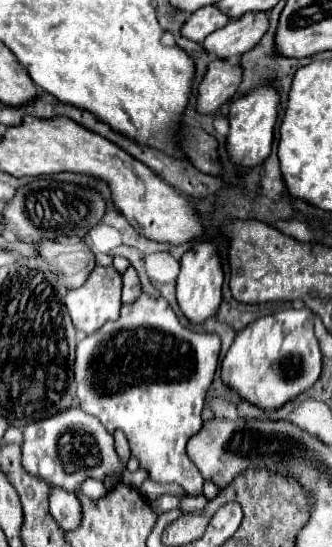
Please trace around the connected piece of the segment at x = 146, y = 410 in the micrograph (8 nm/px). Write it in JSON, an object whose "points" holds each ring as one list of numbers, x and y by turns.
{"points":[[140,293,138,299,134,303,128,303,128,305,122,305,120,309,120,317,116,321,106,321,98,331,86,335,86,339,82,339,76,347,76,365,74,365,74,381,76,381,76,399,78,399,78,407,96,417,110,433,114,433,116,429,122,429,124,435,128,437,130,441,130,447,132,447,132,455,140,459,140,467,148,469,150,471,150,479,156,481,156,483,166,483,166,481,172,481,176,485,180,485,188,495,200,495,202,493,202,485,204,485,204,479,200,479,200,471,196,471,196,465,188,459,186,455,186,443,192,435,196,435,202,427,202,419,200,419,200,413,202,413,202,407,204,407,204,395,206,391,210,389,210,383,214,379,214,371,216,371,216,365,218,365,218,355,220,355,220,337,216,333,194,333,190,329,186,329,180,319,176,317,176,313,172,311,172,307,168,305,166,299,162,297,152,297,152,295,146,295,146,293]]}

